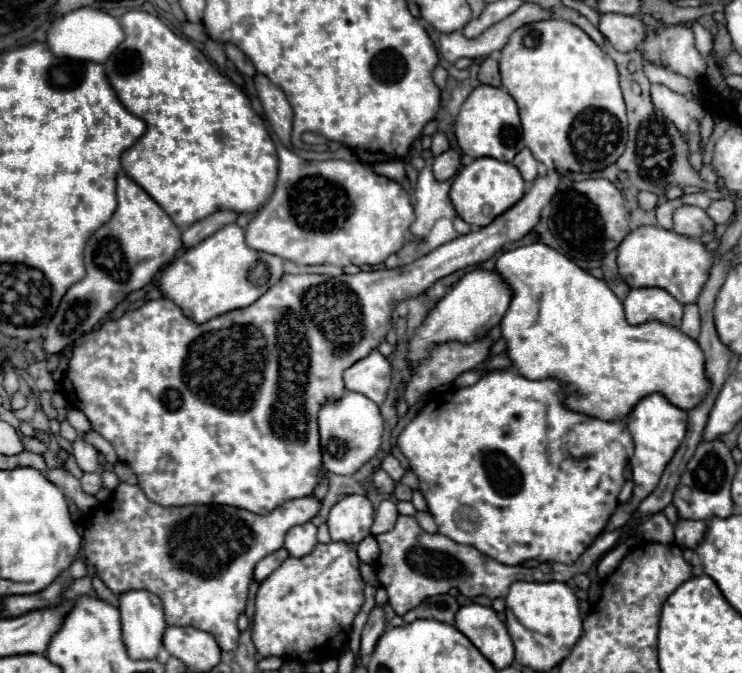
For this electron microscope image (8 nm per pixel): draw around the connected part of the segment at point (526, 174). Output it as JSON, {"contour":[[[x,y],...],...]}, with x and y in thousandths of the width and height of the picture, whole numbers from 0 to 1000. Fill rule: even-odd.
{"contour":[[[704,220],[695,229],[695,235],[690,238],[690,244],[701,253],[701,259],[709,270],[717,270],[725,262],[725,238],[717,232],[717,226],[712,220]]]}

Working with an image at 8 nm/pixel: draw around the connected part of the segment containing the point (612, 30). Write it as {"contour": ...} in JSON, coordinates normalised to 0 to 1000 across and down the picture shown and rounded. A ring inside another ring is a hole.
{"contour":[[[811,21],[806,45],[833,77],[854,77],[873,56],[871,36],[857,24]]]}

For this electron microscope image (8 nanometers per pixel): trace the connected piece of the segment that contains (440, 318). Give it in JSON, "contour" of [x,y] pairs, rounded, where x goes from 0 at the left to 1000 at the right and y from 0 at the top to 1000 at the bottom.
{"contour":[[[642,398],[636,404],[628,404],[623,416],[585,455],[585,461],[580,461],[577,473],[563,487],[553,511],[550,535],[561,541],[566,532],[574,532],[582,511],[593,511],[604,505],[620,505],[620,508],[642,505],[644,499],[666,487],[677,475],[677,470],[687,455],[687,446],[690,446],[690,431],[668,401]]]}

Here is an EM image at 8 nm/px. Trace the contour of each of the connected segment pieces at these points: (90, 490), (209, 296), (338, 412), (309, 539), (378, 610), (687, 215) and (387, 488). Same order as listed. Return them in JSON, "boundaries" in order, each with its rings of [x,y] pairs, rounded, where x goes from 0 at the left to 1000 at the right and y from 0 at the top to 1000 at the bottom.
{"boundaries":[[[[135,701],[113,704],[113,707],[108,710],[108,716],[111,716],[111,728],[113,728],[116,734],[121,734],[121,737],[129,737],[129,734],[132,734],[132,728],[137,725],[137,710],[135,710]]],[[[307,333],[229,389],[218,401],[216,431],[232,443],[253,473],[280,478],[280,473],[291,473],[313,458],[329,458],[345,449],[350,437],[380,413],[380,392],[377,380],[334,368],[329,342],[321,333]]],[[[466,582],[458,594],[434,603],[429,615],[429,630],[431,630],[434,684],[442,701],[472,707],[512,669],[518,624],[512,618],[509,600],[493,591],[491,585]]],[[[420,776],[396,782],[388,793],[385,793],[385,805],[383,814],[391,820],[391,826],[396,829],[407,829],[410,823],[418,823],[423,817],[423,811],[429,808],[426,802],[426,782]]],[[[504,900],[501,909],[496,912],[496,924],[488,939],[488,963],[485,972],[499,972],[512,948],[512,942],[520,936],[520,921],[518,921],[518,900]]],[[[919,303],[908,312],[908,345],[922,348],[922,351],[933,351],[933,354],[943,354],[946,348],[951,348],[954,342],[962,339],[962,330],[954,324],[954,318],[941,309],[941,306],[930,306],[930,303]]],[[[512,695],[512,698],[507,698],[507,704],[504,704],[504,722],[507,722],[509,731],[526,734],[526,731],[531,728],[531,713]]]]}

